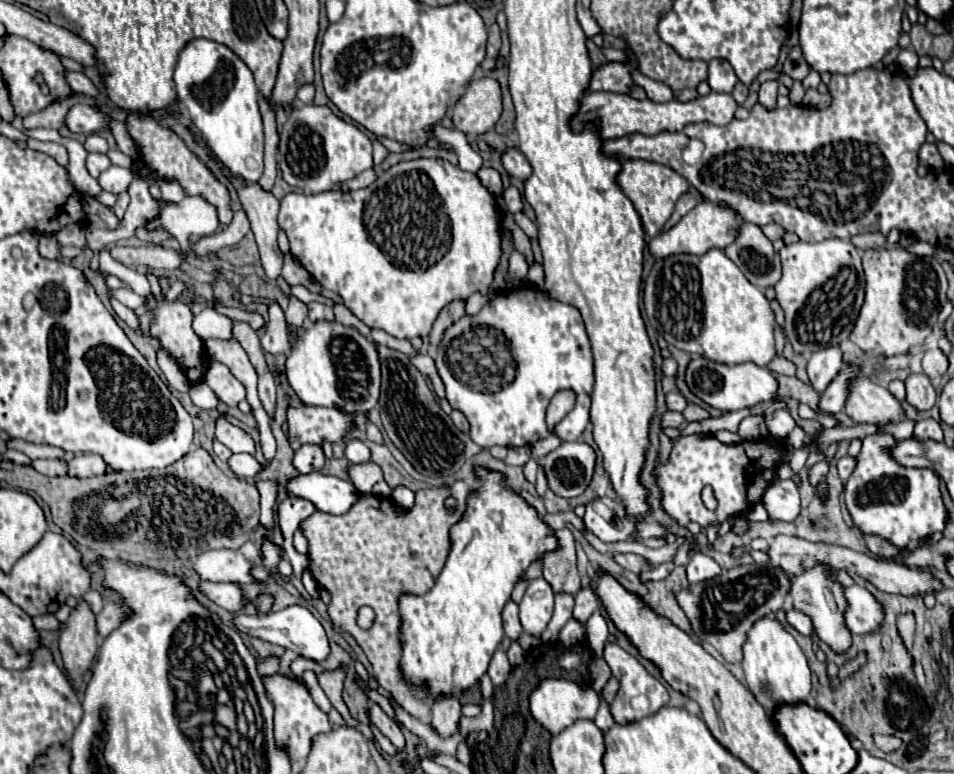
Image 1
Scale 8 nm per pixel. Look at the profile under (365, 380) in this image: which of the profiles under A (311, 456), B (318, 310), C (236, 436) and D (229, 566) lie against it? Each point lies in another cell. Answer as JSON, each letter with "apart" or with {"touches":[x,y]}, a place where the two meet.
{"A":"apart","B":{"touches":[319,320]},"C":"apart","D":"apart"}

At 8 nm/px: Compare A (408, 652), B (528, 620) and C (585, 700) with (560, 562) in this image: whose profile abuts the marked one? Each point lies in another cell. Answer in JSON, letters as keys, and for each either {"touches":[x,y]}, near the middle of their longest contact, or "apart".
{"A":{"touches":[556,549]},"B":{"touches":[548,584]},"C":"apart"}

